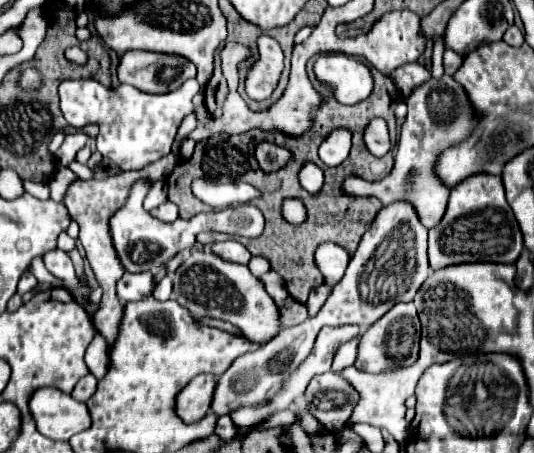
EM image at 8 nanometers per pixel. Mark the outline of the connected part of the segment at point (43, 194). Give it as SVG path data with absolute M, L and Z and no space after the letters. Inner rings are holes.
M26 182L26 192L28 194L32 194L32 196L36 196L36 198L40 198L40 200L48 200L50 198L50 188L48 188L48 184L44 182L40 182L40 184L36 184L36 182ZM32 186L40 186L40 188L32 188Z

